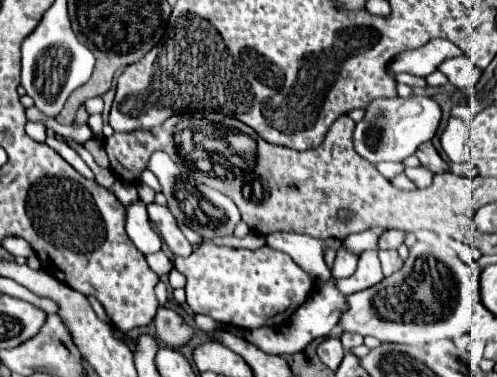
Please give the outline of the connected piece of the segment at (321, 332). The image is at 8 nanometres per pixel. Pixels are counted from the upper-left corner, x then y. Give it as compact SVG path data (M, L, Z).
M329 278L323 286L319 286L309 300L305 302L305 306L297 308L297 316L293 316L291 326L281 326L281 330L269 330L269 328L257 328L257 330L247 330L245 332L245 340L255 344L259 350L263 350L265 354L295 354L305 350L305 346L309 342L313 342L315 338L327 338L331 334L331 330L339 324L341 314L349 308L347 298L343 292L337 290L335 286L335 278Z

